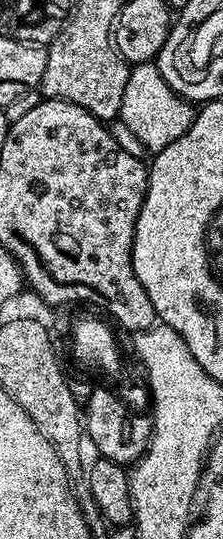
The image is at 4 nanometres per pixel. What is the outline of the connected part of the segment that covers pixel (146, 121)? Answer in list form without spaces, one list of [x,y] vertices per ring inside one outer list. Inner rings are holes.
[[[158,64],[131,65],[130,71],[129,79],[125,83],[125,99],[121,99],[118,120],[123,121],[125,127],[129,127],[129,131],[133,131],[133,135],[137,135],[137,139],[143,144],[144,150],[148,154],[154,155],[165,147],[169,147],[169,143],[181,139],[181,135],[185,135],[185,131],[189,131],[189,127],[195,122],[196,110],[193,108],[192,102],[177,96],[169,87],[169,83],[165,83]]]

